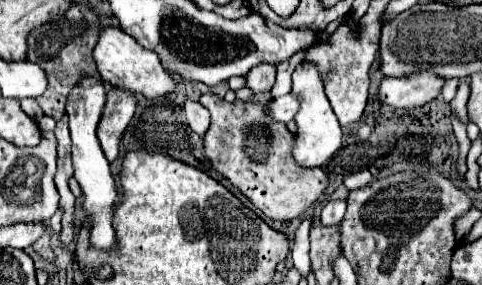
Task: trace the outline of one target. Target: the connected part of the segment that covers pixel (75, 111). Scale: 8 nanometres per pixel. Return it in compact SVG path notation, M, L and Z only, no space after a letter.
M83 77L71 89L67 97L65 111L69 115L69 129L71 129L71 139L73 139L73 167L75 167L75 179L79 181L83 189L83 211L87 219L91 221L91 245L109 249L115 245L115 231L111 225L111 217L115 211L115 199L117 199L117 189L115 181L109 169L109 161L103 155L103 149L99 145L99 139L95 135L97 123L103 115L103 107L107 101L107 91L103 87L103 81L95 77Z

